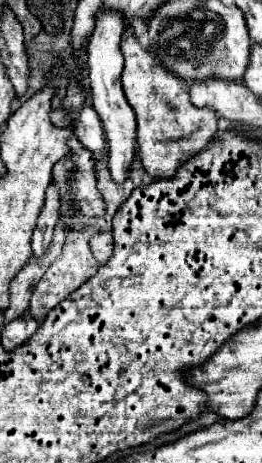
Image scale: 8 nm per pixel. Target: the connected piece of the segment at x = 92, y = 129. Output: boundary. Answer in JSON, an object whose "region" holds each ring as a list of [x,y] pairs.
{"region":[[[83,106],[83,110],[79,114],[75,114],[75,118],[79,118],[79,126],[75,130],[75,136],[79,138],[79,142],[91,150],[91,152],[101,152],[105,150],[105,134],[103,134],[103,126],[99,116],[95,114],[95,110],[89,106]]]}

